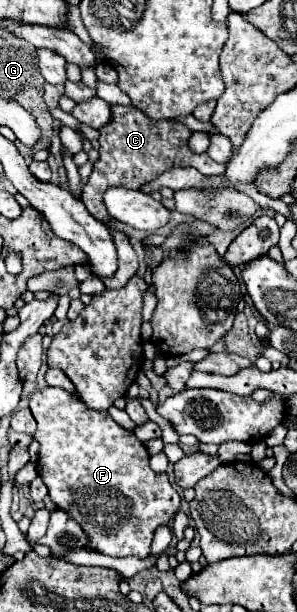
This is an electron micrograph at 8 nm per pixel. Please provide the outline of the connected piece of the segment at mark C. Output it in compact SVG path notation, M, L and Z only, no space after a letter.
M111 104L111 120L99 128L99 160L93 164L93 172L83 186L83 204L87 206L89 214L109 224L113 220L107 214L107 208L103 204L103 192L111 186L123 186L131 190L139 190L143 184L155 180L165 170L171 170L173 166L193 166L205 176L221 174L225 172L223 164L213 162L205 154L193 154L187 146L191 136L191 130L175 120L147 120L143 112L139 112L135 106L119 106Z

